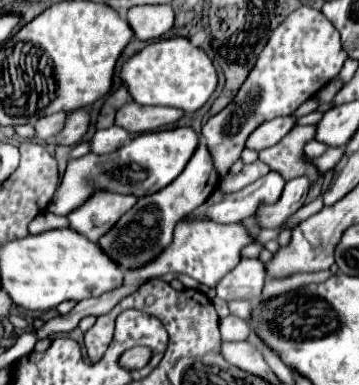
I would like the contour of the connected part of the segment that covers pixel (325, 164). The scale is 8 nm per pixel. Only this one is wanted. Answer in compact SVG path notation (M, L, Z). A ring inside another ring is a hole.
M329 147L321 157L315 159L315 163L319 165L319 171L325 173L327 169L331 169L341 161L341 155L343 155L343 147Z

